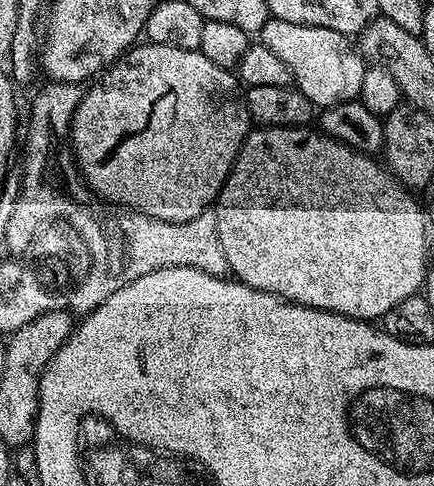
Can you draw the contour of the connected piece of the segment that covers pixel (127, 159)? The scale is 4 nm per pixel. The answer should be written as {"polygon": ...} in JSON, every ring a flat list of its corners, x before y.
{"polygon":[[142,44,134,45,132,48,125,51,124,54,121,55,120,58,117,59,116,62,113,63,112,66,108,67,88,87,90,90,86,89,84,93,81,95,81,103,79,104,79,108,75,112,75,116,73,117,73,125,71,127,71,142,73,138,73,154,77,157,77,166,81,169,81,174,85,177,85,182,90,186,91,189,94,190,95,193,98,194,101,198,106,198,106,203,116,204,121,208,128,208,131,210,137,210,141,214,146,214,147,216,155,216,159,220,171,220,172,222,182,222,183,220,195,220,195,216,199,216,203,211,210,209,216,203,217,197,219,196,219,192,223,188,223,184,227,180,227,176,231,172,231,168,233,167,233,162,237,158,237,154,241,150,241,145,245,142,245,138,249,135,251,129,251,119,249,116,249,109,245,106,245,95,243,93,242,87,239,85,239,79,234,73,233,70,225,70,219,64,211,64,211,60,207,60,207,56,203,56,200,50,184,50,183,48,175,48,174,46,155,46,152,44,144,44,145,46,141,46]]}

